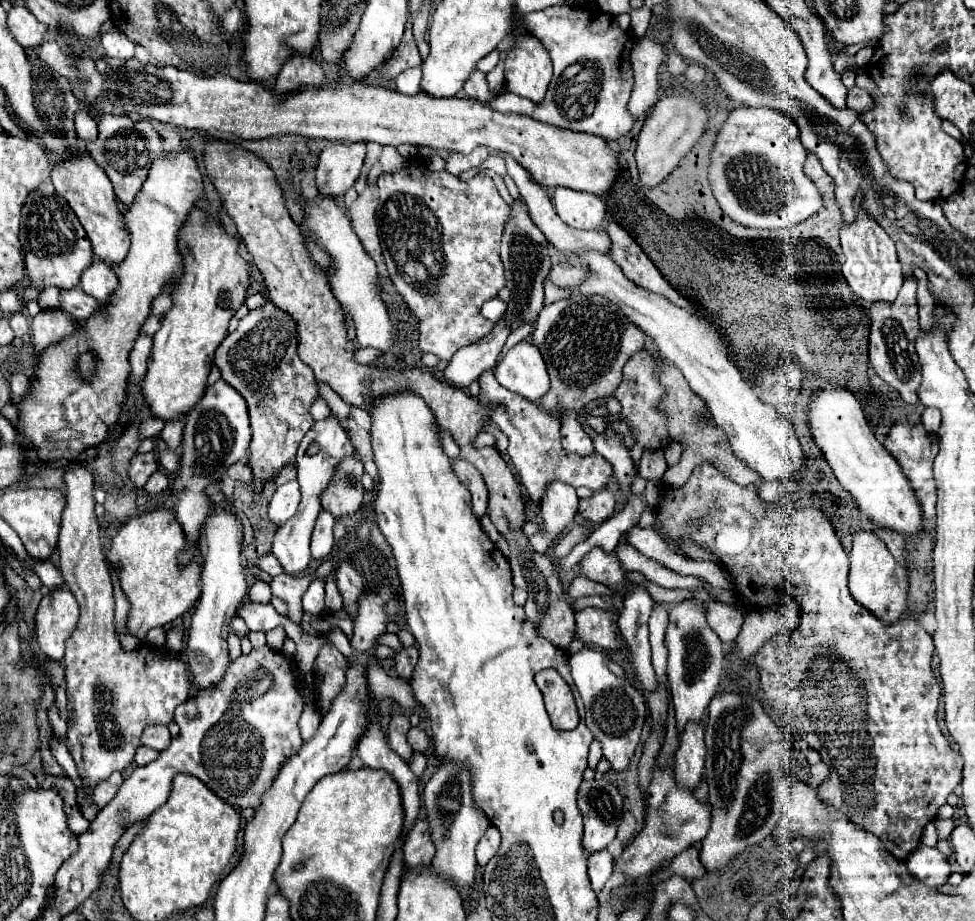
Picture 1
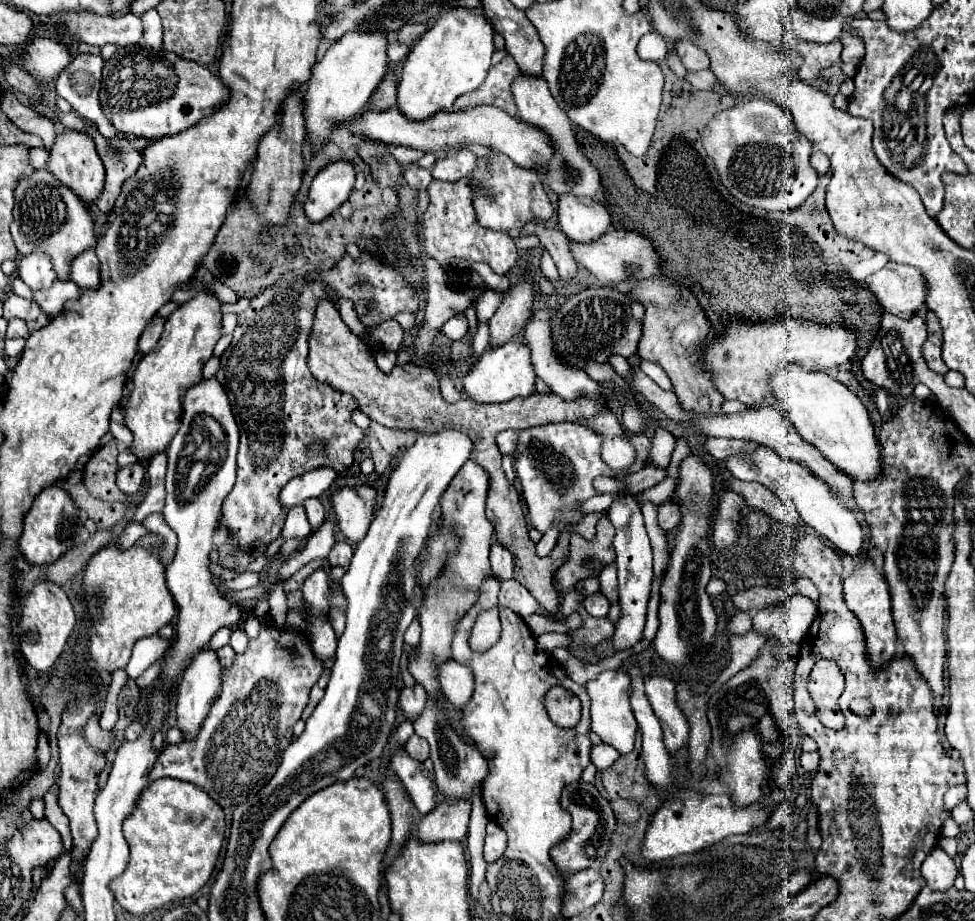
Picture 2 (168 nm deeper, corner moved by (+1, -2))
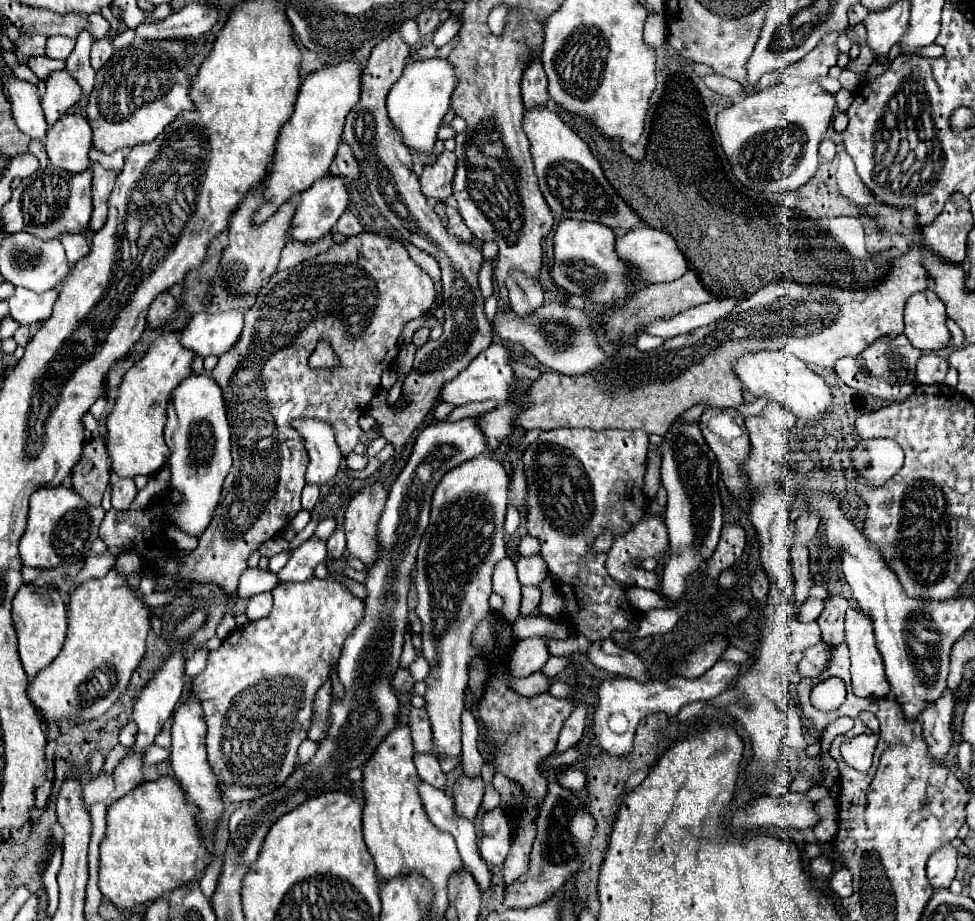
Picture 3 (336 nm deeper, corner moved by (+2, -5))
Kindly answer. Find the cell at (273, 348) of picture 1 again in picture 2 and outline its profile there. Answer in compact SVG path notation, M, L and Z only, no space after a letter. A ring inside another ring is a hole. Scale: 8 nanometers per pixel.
M362 251L358 259L352 259L348 253L334 263L328 271L312 271L306 275L292 279L280 279L274 285L266 287L260 295L250 299L248 309L238 315L238 325L232 335L230 347L220 357L220 369L216 373L216 379L222 383L226 395L230 397L234 419L240 427L240 449L238 449L238 479L230 495L226 497L222 505L220 523L230 531L234 545L238 549L256 547L260 543L274 541L284 527L288 509L280 503L280 491L282 487L316 467L334 467L334 471L344 471L354 461L354 449L364 439L364 431L354 425L352 411L358 409L358 401L348 395L340 393L330 385L322 385L316 381L316 377L308 371L306 355L308 355L308 337L314 323L316 307L322 299L330 301L328 289L336 293L338 299L350 299L354 303L354 309L358 313L358 319L364 327L372 329L398 313L416 313L420 309L420 297L418 289L404 279L396 271L392 263L388 263L382 257L374 257L368 251ZM322 443L322 455L314 455L310 451L312 445Z

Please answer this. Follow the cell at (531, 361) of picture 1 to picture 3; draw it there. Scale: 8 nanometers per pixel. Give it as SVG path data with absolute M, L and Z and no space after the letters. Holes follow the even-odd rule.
M491 344L457 378L453 378L451 382L447 382L441 388L443 402L451 402L455 406L463 406L469 402L485 402L485 400L507 402L509 394L513 394L513 382L515 382L511 362L513 362L513 358L503 344Z

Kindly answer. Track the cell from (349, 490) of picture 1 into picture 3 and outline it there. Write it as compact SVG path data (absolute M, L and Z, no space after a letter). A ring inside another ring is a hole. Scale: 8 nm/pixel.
M375 482L349 498L343 516L343 528L347 536L347 550L353 558L369 564L377 558L375 524L385 506L387 490L381 482Z

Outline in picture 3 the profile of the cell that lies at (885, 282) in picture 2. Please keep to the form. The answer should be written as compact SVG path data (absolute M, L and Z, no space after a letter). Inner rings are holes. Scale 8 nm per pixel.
M927 288L909 296L903 316L903 334L915 348L927 352L947 346L949 330L945 328L945 304L933 290Z

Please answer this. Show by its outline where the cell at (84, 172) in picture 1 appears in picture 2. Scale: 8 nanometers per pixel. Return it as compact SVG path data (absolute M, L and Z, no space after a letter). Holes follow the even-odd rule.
M64 129L60 135L56 135L54 145L50 149L50 161L48 161L46 169L50 173L54 173L58 181L66 183L66 187L70 187L74 193L78 193L90 207L94 205L94 199L100 195L100 191L104 187L104 165L96 153L92 137L84 131Z

